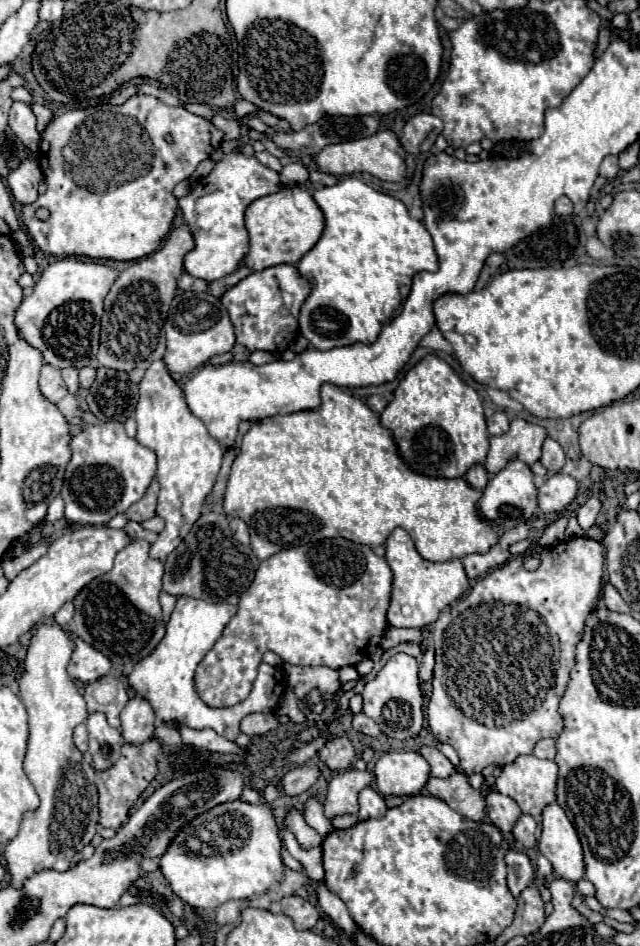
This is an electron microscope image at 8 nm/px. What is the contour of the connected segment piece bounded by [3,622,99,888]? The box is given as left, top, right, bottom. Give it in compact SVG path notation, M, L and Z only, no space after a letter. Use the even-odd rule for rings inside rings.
M53 622L37 626L25 658L25 672L19 684L19 694L29 714L29 742L23 770L35 786L41 804L23 814L17 838L11 840L3 852L13 888L21 888L27 878L41 870L69 870L73 856L81 852L97 832L97 772L83 762L81 752L71 740L73 728L89 716L83 696L67 674L71 652L73 642L65 630Z

